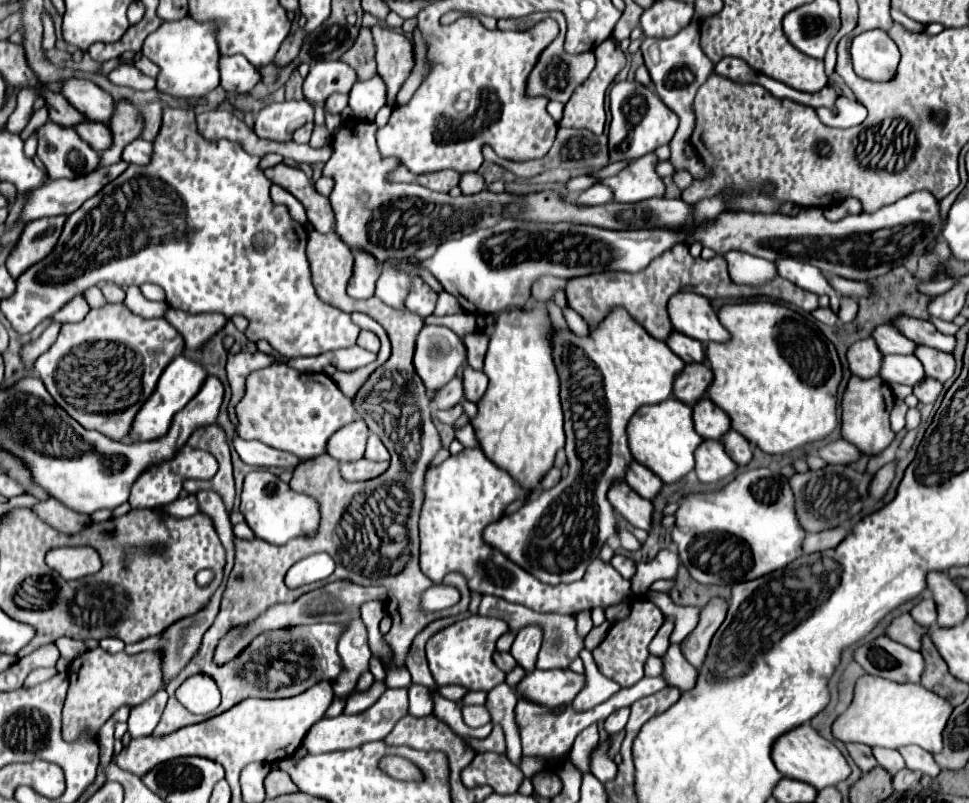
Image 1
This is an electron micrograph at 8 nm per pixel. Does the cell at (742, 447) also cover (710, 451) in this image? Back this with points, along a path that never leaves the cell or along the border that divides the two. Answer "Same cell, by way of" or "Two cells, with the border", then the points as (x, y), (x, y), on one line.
Two cells, with the border (722, 441), (722, 444), (724, 445), (726, 452), (730, 455), (730, 458), (739, 467)

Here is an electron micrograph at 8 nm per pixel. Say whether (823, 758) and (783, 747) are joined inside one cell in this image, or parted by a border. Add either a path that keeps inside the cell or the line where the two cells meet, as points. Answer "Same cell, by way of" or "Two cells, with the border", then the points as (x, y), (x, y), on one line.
Same cell, by way of (815, 763)

